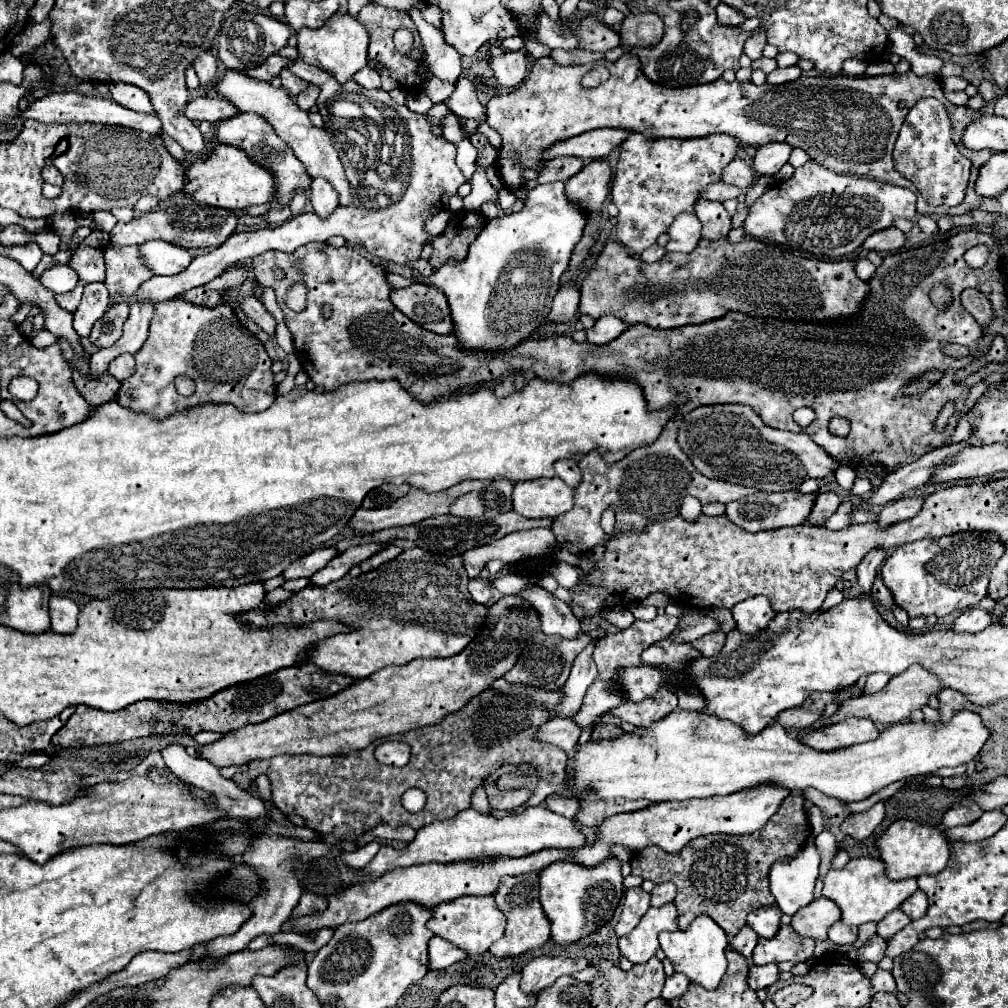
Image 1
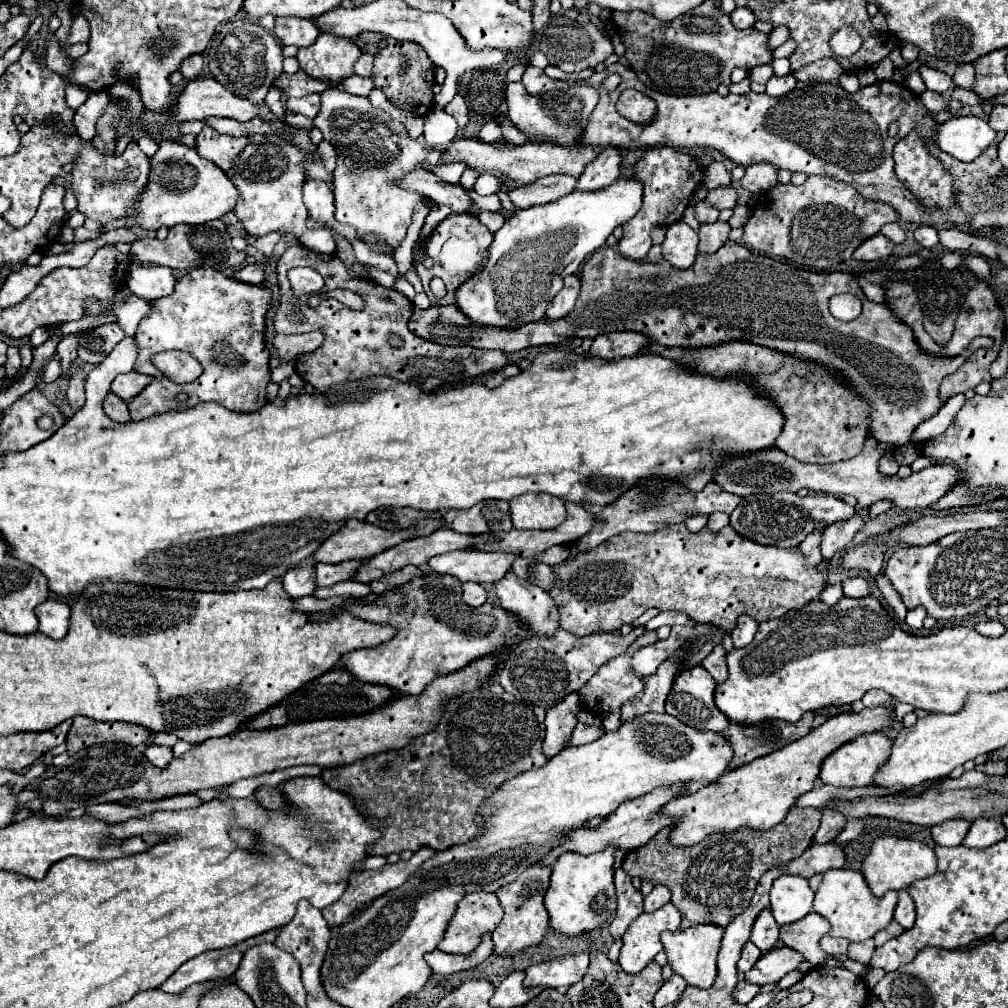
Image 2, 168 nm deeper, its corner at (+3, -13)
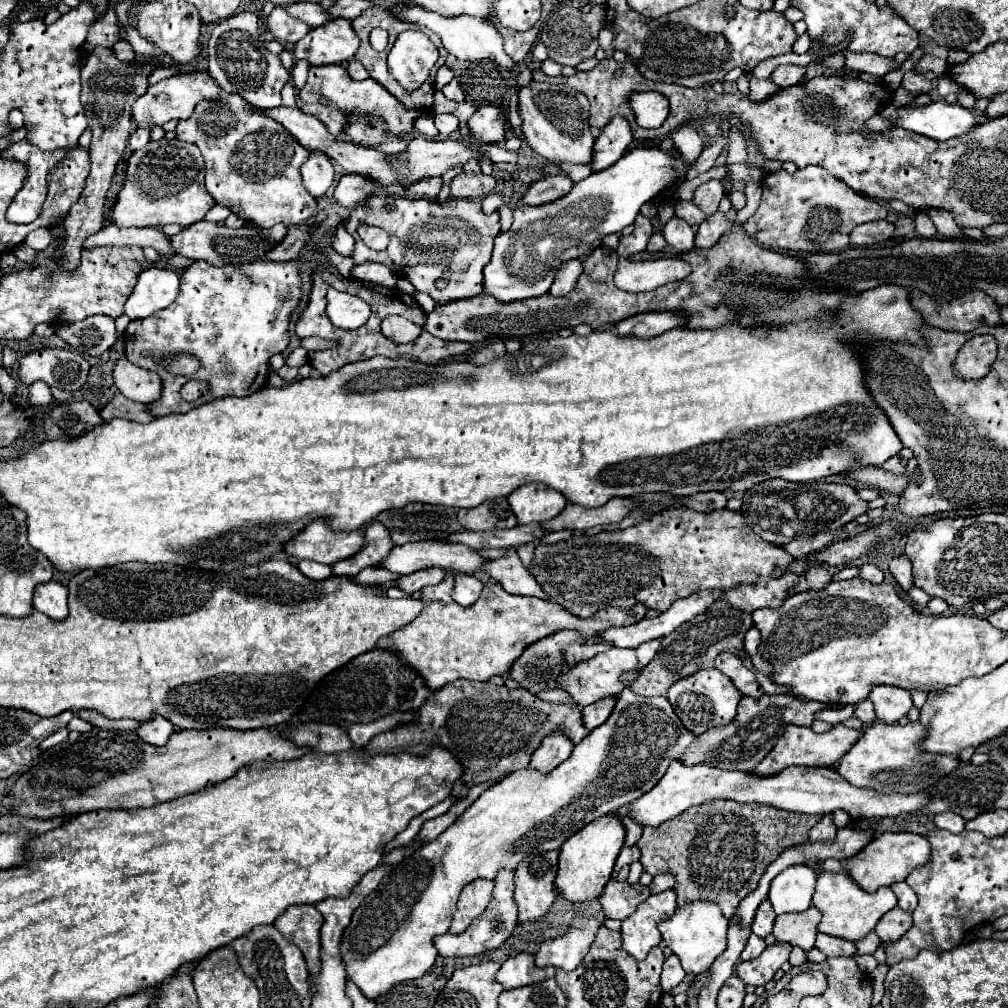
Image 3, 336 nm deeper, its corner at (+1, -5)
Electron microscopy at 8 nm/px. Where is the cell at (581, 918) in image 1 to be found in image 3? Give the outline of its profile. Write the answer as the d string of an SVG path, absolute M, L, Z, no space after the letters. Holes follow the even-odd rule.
M617 815L601 817L601 821L595 821L595 825L587 825L587 829L581 829L579 833L575 833L575 837L567 839L563 843L563 849L559 851L559 871L555 877L557 893L571 903L599 899L603 887L611 879L613 865L623 847L623 841L625 841L625 829L619 823Z

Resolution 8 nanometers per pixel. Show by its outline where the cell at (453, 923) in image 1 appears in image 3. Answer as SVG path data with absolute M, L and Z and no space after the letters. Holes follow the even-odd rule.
M477 879L461 891L461 897L457 903L457 913L453 915L453 923L449 929L451 935L463 933L471 925L471 921L477 919L487 909L487 905L491 901L493 887L495 887L493 881Z

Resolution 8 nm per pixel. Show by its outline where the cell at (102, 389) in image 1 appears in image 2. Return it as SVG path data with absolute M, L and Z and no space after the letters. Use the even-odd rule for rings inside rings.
M113 393L107 395L103 407L105 407L105 413L107 413L113 421L117 421L117 423L127 423L127 421L131 421L131 415L129 415L127 403L121 401L121 399L119 399L117 395L113 395Z

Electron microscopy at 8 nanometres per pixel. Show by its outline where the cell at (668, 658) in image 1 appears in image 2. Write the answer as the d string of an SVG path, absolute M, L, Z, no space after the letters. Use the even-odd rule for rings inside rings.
M695 667L695 669L687 669L683 671L677 679L675 679L675 685L667 697L667 705L665 705L665 711L673 717L677 717L679 721L683 721L685 725L693 725L695 729L709 729L709 731L715 731L715 733L721 733L727 729L729 725L729 719L717 709L715 705L715 687L717 687L717 681L703 669L703 667Z

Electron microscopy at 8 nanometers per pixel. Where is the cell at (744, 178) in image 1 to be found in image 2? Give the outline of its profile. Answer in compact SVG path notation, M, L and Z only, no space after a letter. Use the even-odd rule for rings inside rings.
M733 185L729 187L717 187L717 189L711 189L705 197L705 201L709 201L709 205L713 205L715 209L731 209L735 203L737 203L737 191Z

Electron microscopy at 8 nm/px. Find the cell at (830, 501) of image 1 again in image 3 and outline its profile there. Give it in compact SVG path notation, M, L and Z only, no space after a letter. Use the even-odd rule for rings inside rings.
M809 563L803 577L807 579L811 589L823 589L823 585L827 585L831 581L831 573L827 567L823 567L821 563Z

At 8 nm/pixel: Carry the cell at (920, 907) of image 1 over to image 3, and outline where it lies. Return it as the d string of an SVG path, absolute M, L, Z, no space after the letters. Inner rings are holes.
M895 883L895 885L891 885L891 889L893 889L893 893L899 899L899 907L903 911L907 911L907 913L913 913L915 907L917 907L917 895L915 895L915 891L907 883Z

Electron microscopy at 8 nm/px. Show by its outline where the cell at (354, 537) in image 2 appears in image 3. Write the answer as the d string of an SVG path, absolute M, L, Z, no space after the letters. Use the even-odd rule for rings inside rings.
M317 519L311 527L305 527L283 551L295 559L311 559L317 563L333 565L335 561L353 557L365 547L365 531L333 531L325 519Z

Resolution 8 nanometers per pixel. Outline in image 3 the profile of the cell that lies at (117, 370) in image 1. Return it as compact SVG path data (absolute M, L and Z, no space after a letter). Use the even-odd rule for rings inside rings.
M125 357L121 361L117 361L117 365L113 369L113 379L115 379L115 387L131 401L151 403L161 393L159 375L129 363Z

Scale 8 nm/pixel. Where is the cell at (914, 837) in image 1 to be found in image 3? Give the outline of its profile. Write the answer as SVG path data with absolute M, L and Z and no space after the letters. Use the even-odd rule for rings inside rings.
M883 833L881 837L873 839L867 847L863 847L855 857L851 857L851 861L847 861L847 871L861 889L875 893L883 885L905 881L913 869L925 865L929 859L931 845L927 837L915 833Z

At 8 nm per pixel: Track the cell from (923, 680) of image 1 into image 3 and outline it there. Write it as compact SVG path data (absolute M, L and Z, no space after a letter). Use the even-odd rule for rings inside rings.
M843 723L833 725L829 731L825 733L815 733L811 727L797 727L797 725L789 725L785 737L781 737L777 741L777 745L771 749L771 753L749 771L751 777L773 777L777 773L781 773L783 769L791 767L791 765L803 765L803 767L833 767L833 763L839 761L839 757L843 757L843 753L847 753L847 749L851 749L859 739L861 739L863 731L861 729L853 729L847 727Z

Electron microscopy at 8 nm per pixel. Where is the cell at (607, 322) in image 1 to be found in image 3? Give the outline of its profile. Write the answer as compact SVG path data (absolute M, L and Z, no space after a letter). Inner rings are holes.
M641 313L639 317L629 317L627 321L615 323L613 329L619 337L651 339L681 325L683 317L679 317L677 313Z

